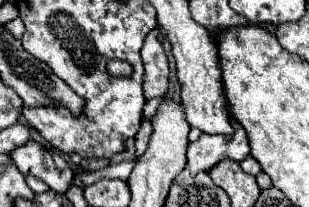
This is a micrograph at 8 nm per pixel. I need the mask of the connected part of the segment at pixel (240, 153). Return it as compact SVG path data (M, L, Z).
M231 118L231 124L235 128L235 136L231 140L223 140L223 136L201 134L197 142L189 144L187 168L191 170L193 176L199 172L209 172L221 160L241 162L249 156L247 134L243 132L243 128L239 128L239 124L233 118Z

